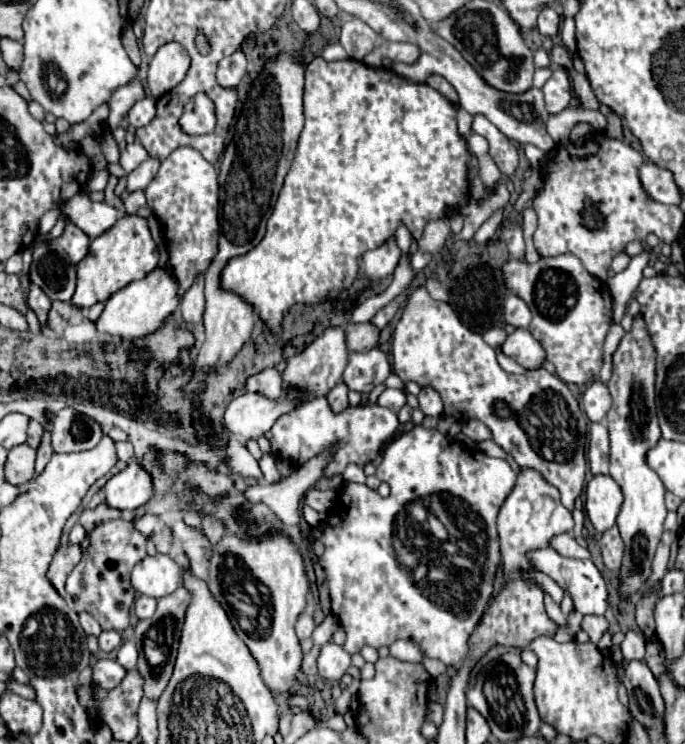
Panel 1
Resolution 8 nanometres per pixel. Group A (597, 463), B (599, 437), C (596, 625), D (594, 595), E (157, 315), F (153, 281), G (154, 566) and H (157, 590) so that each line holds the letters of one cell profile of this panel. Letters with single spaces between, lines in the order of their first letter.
A B
C
D
E F
G H

